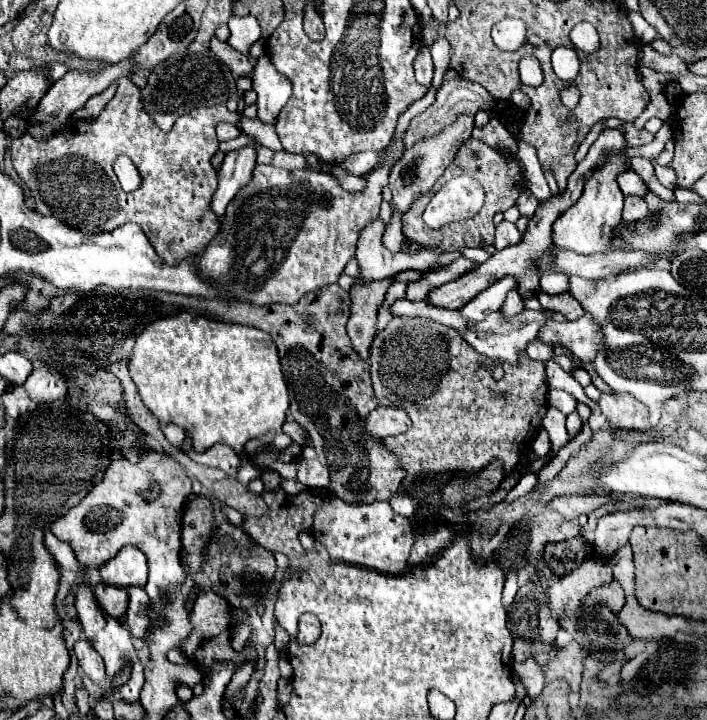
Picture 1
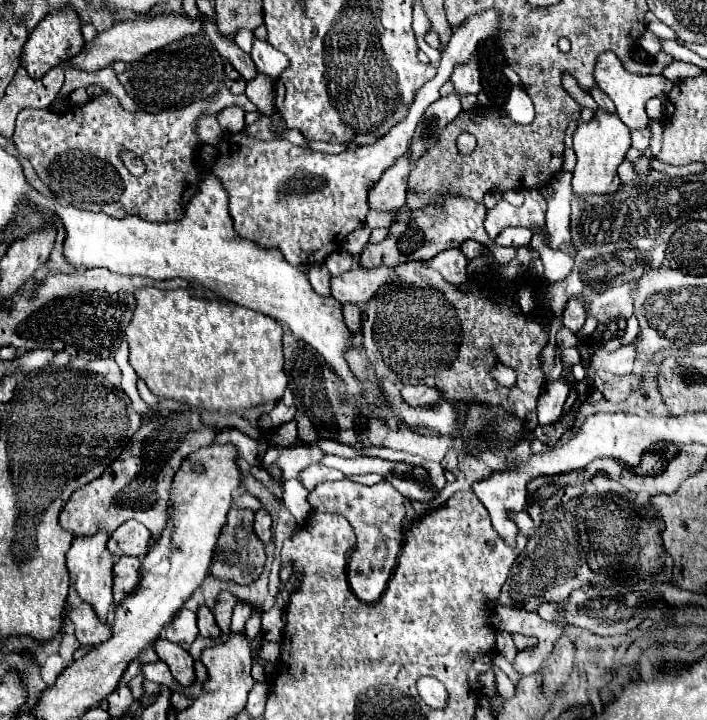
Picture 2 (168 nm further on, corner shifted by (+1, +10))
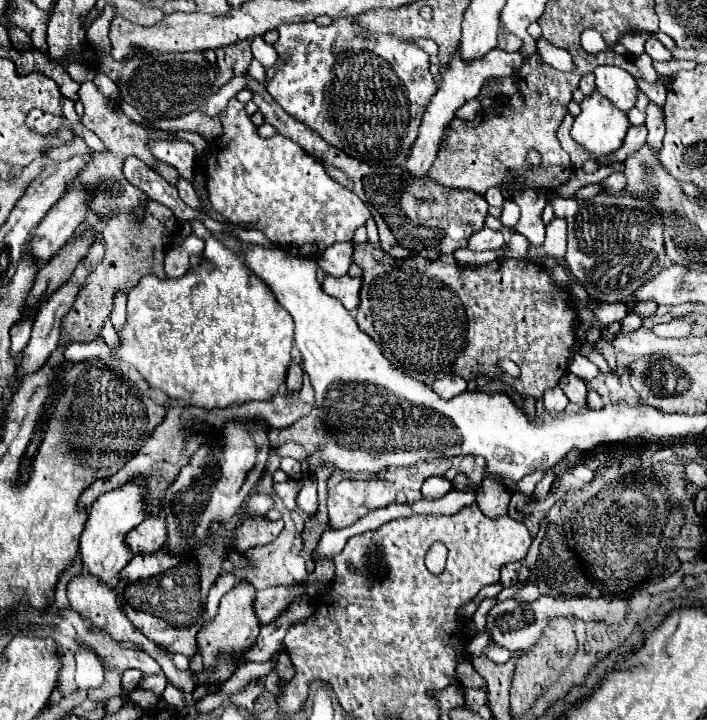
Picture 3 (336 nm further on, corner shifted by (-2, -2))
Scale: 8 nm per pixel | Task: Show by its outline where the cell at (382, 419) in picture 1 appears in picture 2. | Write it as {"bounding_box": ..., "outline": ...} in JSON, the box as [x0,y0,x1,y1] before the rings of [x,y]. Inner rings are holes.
{"bounding_box":[401,386,439,408],"outline":[[[405,386],[401,390],[401,398],[411,408],[419,408],[425,404],[433,406],[439,400],[439,392],[435,392],[435,388],[429,388],[429,386]]]}

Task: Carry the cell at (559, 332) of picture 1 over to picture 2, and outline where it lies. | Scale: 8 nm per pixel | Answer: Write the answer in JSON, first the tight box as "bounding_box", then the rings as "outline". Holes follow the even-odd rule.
{"bounding_box":[587,284,633,326],"outline":[[[623,284],[591,296],[587,312],[595,316],[599,324],[605,324],[605,326],[611,322],[617,322],[619,318],[629,320],[633,316],[633,302],[631,302],[629,290],[631,290],[631,284]]]}

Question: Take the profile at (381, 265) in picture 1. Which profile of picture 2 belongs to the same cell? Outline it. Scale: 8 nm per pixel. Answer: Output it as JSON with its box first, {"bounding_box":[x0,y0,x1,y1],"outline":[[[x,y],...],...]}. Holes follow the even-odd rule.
{"bounding_box":[369,154,411,212],"outline":[[[405,154],[395,162],[395,166],[391,166],[381,176],[381,180],[369,192],[369,208],[377,210],[377,212],[391,212],[397,206],[403,206],[409,170],[411,170],[411,166],[409,166],[407,154]]]}

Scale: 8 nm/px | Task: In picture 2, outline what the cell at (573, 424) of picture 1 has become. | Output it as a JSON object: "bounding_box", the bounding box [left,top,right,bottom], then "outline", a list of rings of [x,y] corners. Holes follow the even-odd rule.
{"bounding_box":[562,298,585,332],"outline":[[[573,298],[571,303],[567,303],[563,312],[562,323],[571,330],[571,332],[579,332],[585,324],[585,306],[579,300]]]}

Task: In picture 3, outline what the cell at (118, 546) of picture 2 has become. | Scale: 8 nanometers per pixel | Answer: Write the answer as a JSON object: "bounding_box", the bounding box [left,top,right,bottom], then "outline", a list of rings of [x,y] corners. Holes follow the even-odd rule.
{"bounding_box":[128,514,168,554],"outline":[[[152,514],[130,532],[128,544],[134,554],[136,552],[156,552],[158,548],[164,546],[166,538],[168,538],[168,530],[166,530],[164,516]]]}

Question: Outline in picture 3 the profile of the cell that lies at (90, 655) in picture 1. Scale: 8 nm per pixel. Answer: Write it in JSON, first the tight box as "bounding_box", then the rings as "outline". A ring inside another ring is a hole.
{"bounding_box":[68,574,168,658],"outline":[[[78,574],[78,576],[70,578],[70,582],[68,582],[68,600],[70,600],[70,606],[72,606],[76,612],[80,612],[82,616],[90,618],[96,628],[106,630],[114,640],[118,640],[118,642],[128,642],[128,640],[130,640],[130,642],[138,644],[144,652],[148,652],[152,658],[154,658],[154,656],[168,656],[158,644],[154,644],[150,638],[146,638],[146,636],[126,618],[126,614],[122,612],[120,604],[116,602],[116,592],[114,592],[114,588],[112,588],[110,584],[106,584],[106,582],[102,582],[100,578],[90,576],[90,574]]]}

